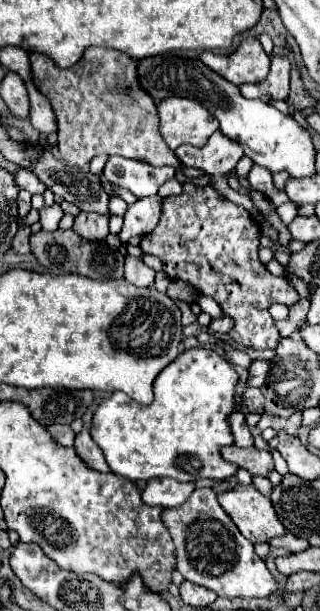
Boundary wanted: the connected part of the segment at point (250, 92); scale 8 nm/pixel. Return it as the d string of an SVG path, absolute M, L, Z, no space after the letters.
M285 55L271 57L271 71L265 81L255 85L241 85L241 95L247 99L261 99L265 103L269 101L285 101L289 95L289 73L291 73L291 61Z

